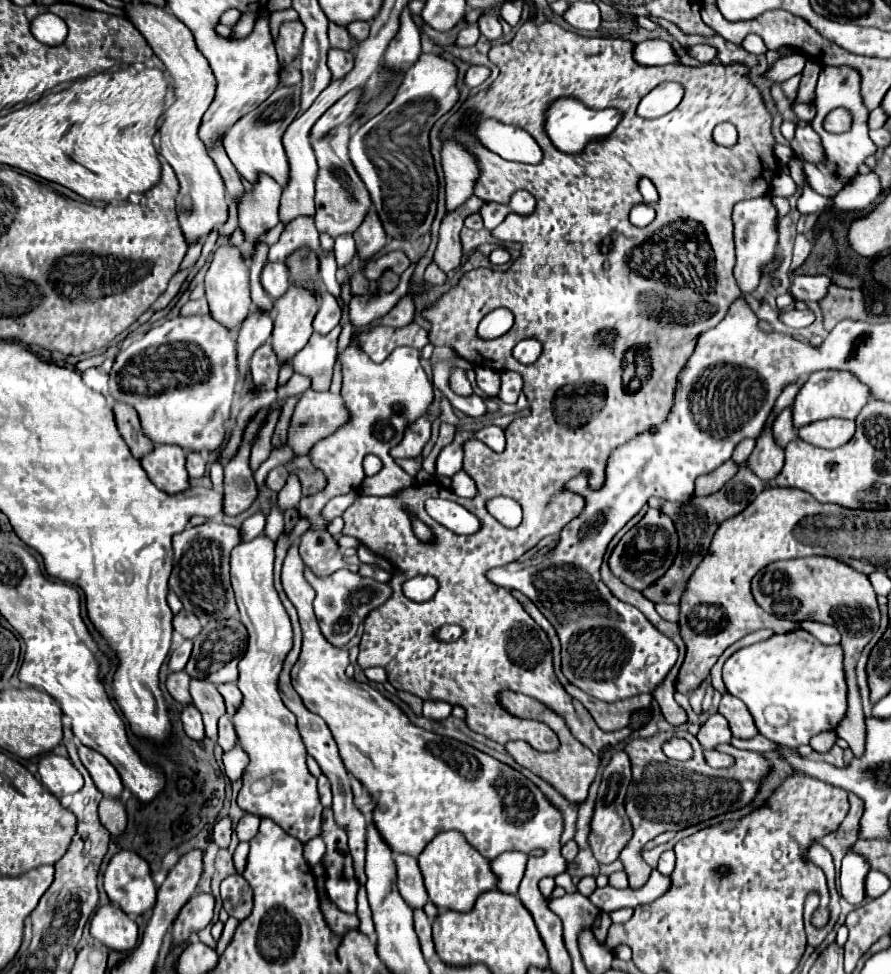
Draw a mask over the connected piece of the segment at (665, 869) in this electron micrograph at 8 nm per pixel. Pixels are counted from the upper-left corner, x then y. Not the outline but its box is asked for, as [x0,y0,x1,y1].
[658,849,674,875]

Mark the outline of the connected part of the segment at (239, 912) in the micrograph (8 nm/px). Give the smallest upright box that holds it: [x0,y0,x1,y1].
[220,873,252,921]

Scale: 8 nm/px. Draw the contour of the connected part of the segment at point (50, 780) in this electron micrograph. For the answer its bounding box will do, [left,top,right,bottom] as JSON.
[38,753,84,797]

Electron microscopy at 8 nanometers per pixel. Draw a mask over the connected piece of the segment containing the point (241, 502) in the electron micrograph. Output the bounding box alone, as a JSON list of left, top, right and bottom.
[224,409,266,515]

